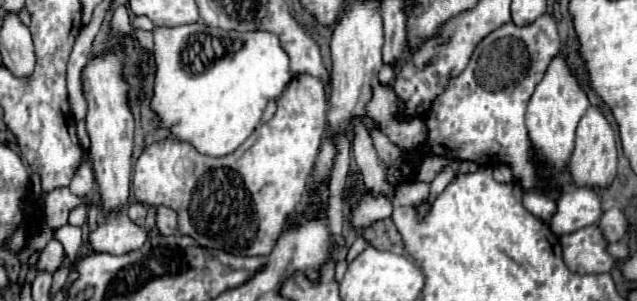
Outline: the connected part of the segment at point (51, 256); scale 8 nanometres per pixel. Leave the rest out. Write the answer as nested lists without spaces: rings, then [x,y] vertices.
[[[51,239],[37,261],[37,269],[47,269],[53,273],[61,265],[61,261],[63,261],[63,245],[57,239]]]

